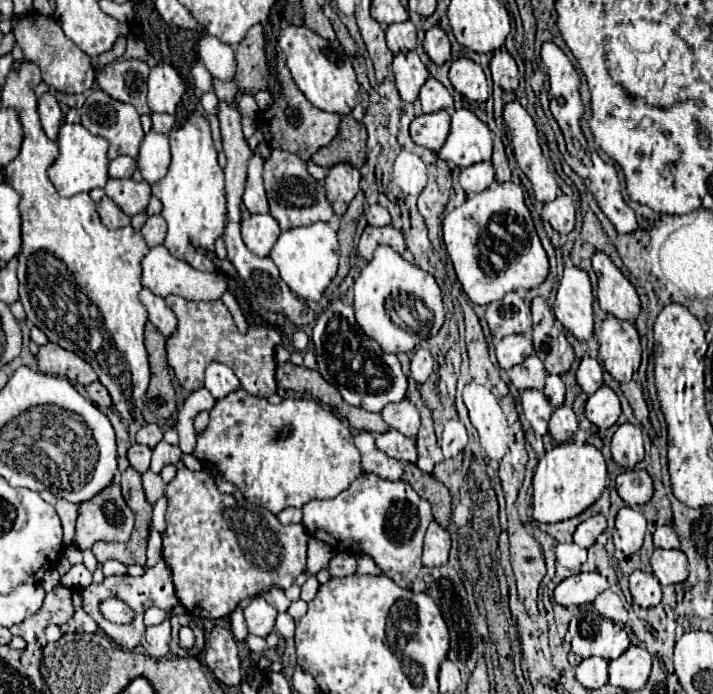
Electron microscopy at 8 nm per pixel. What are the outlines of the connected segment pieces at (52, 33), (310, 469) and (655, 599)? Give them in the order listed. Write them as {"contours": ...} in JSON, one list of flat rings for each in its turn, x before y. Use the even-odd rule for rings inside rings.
{"contours":[[[29,13,13,29,17,45,23,49,23,55,29,63,35,63,41,71,41,81,59,93,83,93,91,89,95,79,95,69,91,59,71,41,65,37,61,25,53,17,45,17,39,13]],[[243,387,219,399,211,409,211,421,203,435,197,435,195,457,201,463,213,461,213,465,231,481,249,503,265,507,279,515,287,507,303,507,311,499,329,499,345,491,353,479,361,473,359,451,353,443,349,427,311,399,283,399,271,405,267,399,249,395]],[[633,571,629,577,629,591,637,605,653,607,661,601,661,585,653,573]]]}

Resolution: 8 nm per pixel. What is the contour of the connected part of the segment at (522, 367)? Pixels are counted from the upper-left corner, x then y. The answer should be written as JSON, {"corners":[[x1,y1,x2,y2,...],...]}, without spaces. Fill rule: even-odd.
{"corners":[[531,355,523,363,511,367,507,373,509,373,511,383,519,391,525,391,525,389,543,389,545,387,547,371,545,371,545,367,543,367,543,363,541,363,541,359,537,355]]}

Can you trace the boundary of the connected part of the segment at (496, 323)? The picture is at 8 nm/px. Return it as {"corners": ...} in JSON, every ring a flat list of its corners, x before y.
{"corners":[[507,293,501,301,489,303,485,319,495,339,503,339,513,333,527,333,531,329,529,305,515,293]]}

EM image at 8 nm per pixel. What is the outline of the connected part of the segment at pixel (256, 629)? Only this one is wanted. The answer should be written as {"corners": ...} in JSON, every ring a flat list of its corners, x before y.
{"corners":[[255,597,245,607,245,621,251,635,267,637,275,627,275,617,277,617,275,607,271,607,263,597]]}

